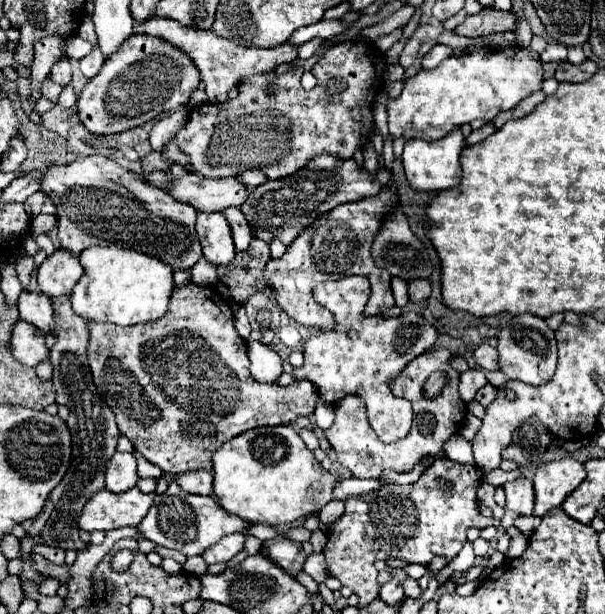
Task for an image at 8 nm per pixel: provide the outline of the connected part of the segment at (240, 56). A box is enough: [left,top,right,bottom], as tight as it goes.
[136,18,298,102]

